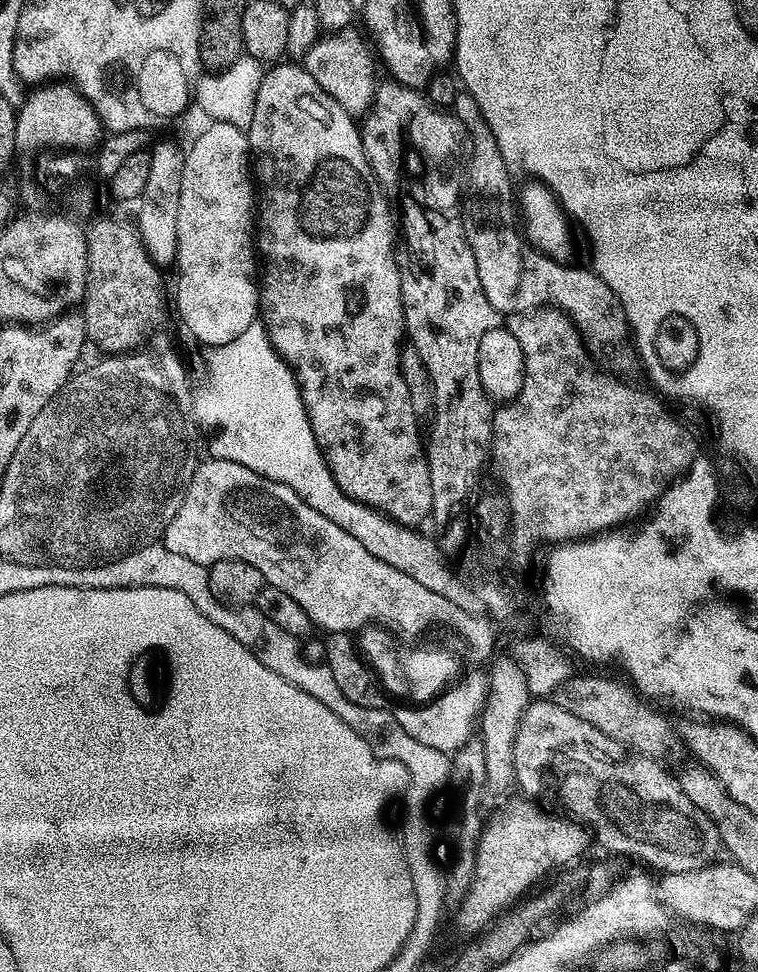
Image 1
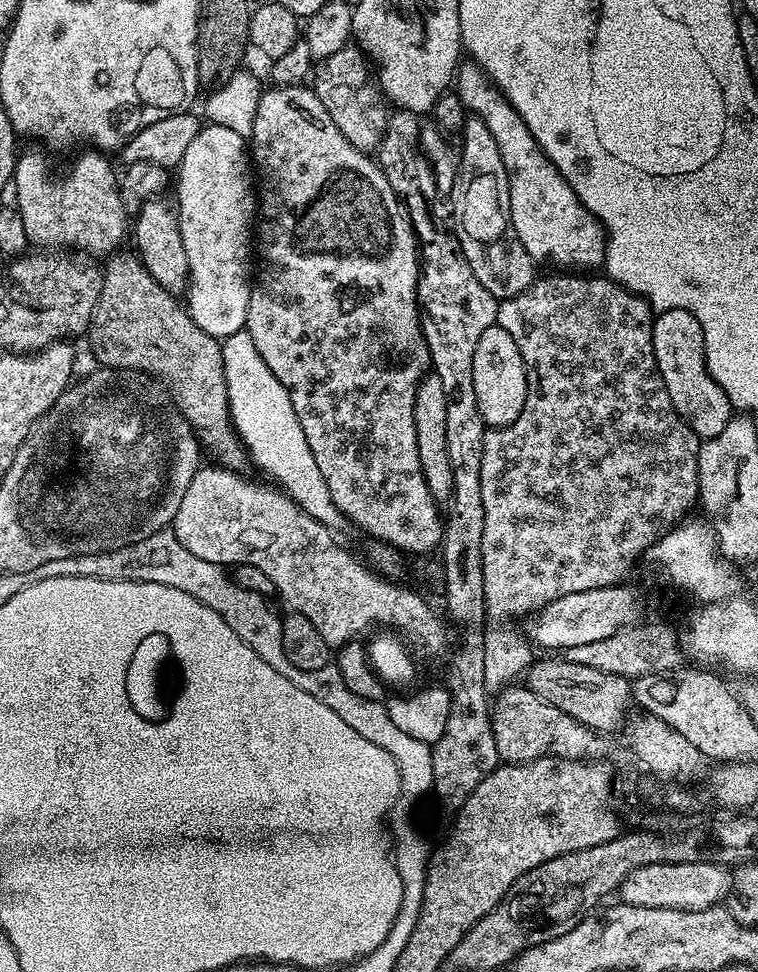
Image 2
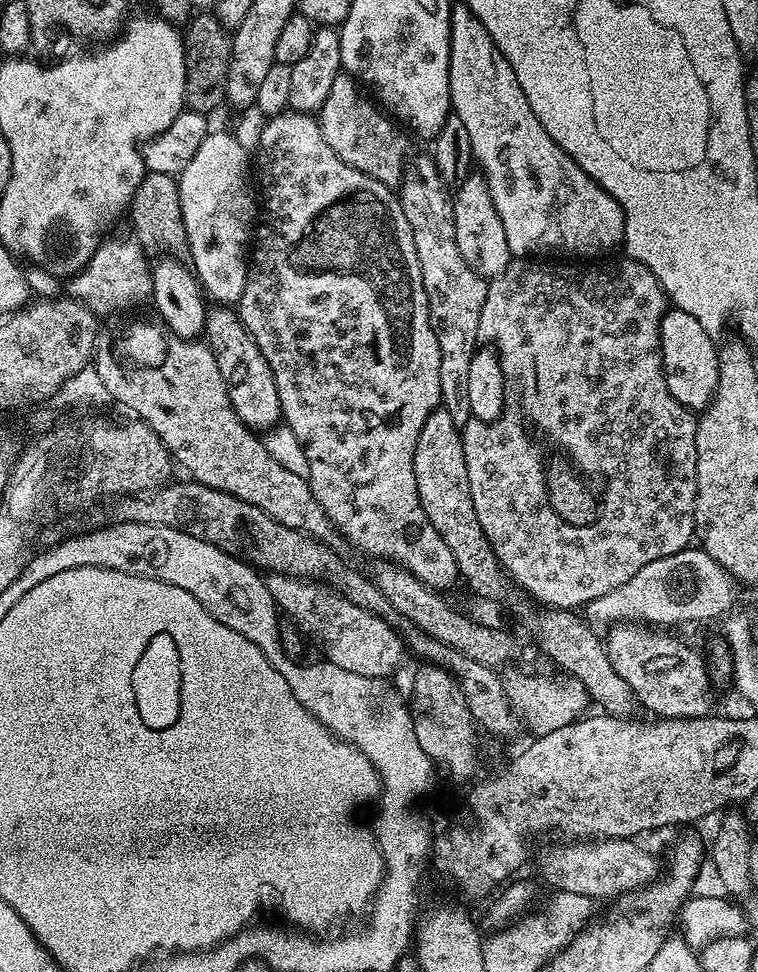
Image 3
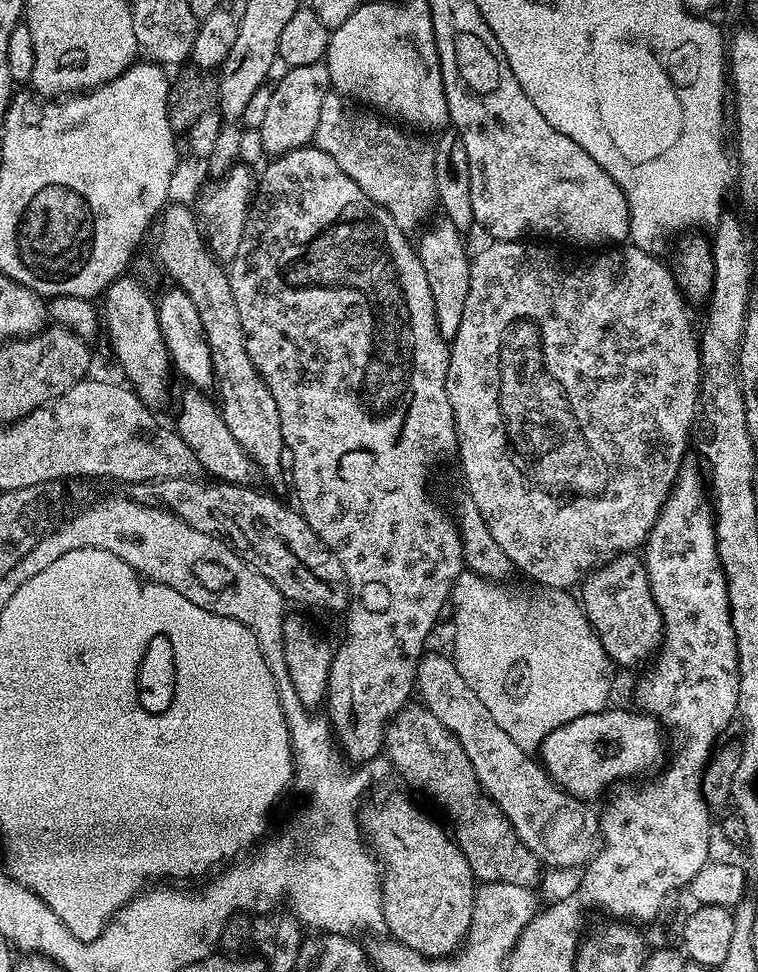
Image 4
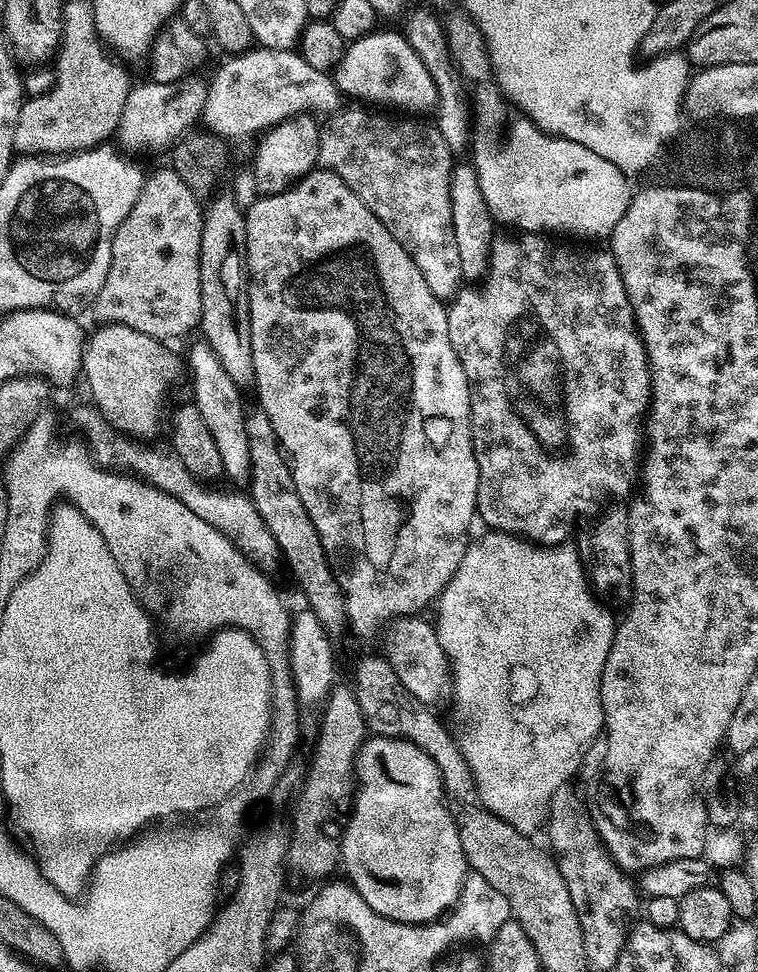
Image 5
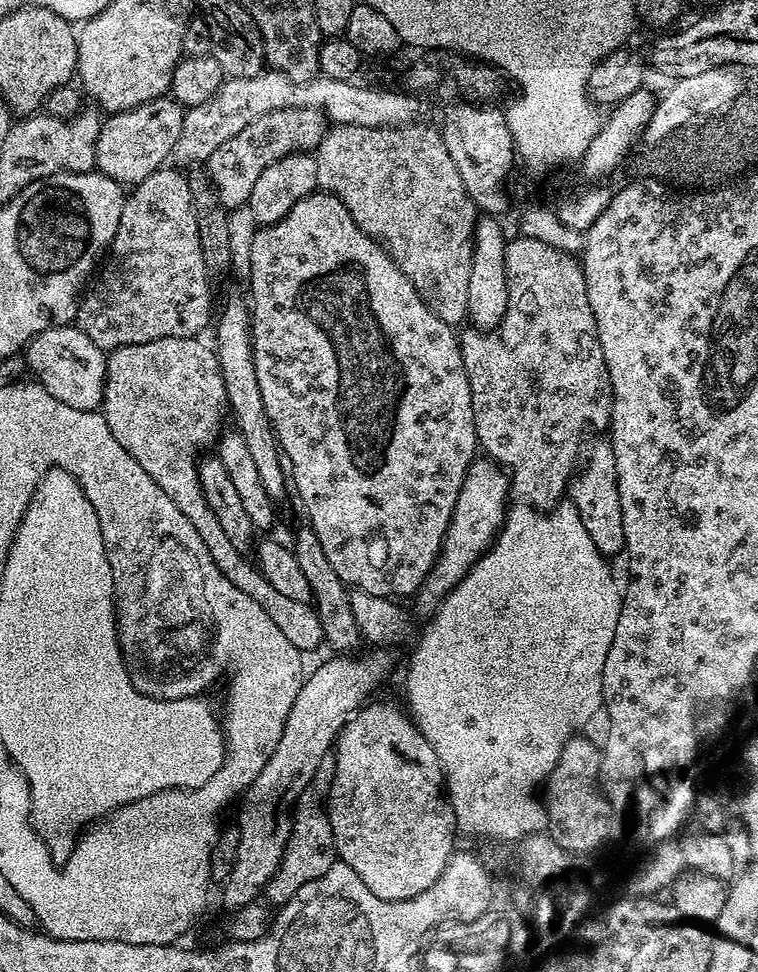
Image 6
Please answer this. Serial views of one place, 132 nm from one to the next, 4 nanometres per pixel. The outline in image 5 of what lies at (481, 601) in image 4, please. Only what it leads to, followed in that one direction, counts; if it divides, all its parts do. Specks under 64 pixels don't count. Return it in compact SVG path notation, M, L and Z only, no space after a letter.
M488 530L485 533L485 536L480 536L477 540L475 537L469 543L454 578L450 578L444 593L440 595L434 608L436 611L434 625L438 640L451 664L455 699L460 699L461 706L468 711L468 716L472 719L472 736L466 737L465 740L461 739L459 745L476 780L476 796L479 803L495 816L508 820L519 832L536 834L539 828L541 831L550 811L552 795L565 787L571 781L568 779L579 770L580 763L584 760L583 748L595 736L597 739L603 733L604 711L600 697L600 679L606 666L606 658L610 654L610 646L614 642L617 621L612 620L611 614L608 613L611 611L596 599L588 578L584 575L579 551L575 547L535 546L519 536L511 536L505 532Z

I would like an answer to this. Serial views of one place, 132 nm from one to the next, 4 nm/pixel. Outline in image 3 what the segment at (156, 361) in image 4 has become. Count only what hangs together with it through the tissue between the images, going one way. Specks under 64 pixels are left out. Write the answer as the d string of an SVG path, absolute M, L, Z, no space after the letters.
M135 238L128 240L105 239L97 246L88 263L71 277L66 284L69 297L83 301L97 318L107 312L124 312L135 304L147 301L152 295L152 264L149 253Z

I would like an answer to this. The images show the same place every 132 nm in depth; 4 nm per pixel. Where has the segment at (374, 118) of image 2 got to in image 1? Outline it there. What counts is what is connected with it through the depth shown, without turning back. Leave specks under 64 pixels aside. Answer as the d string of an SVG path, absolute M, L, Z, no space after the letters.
M349 26L341 32L321 35L302 59L302 67L308 71L310 78L314 78L314 82L318 82L318 86L322 86L322 90L326 90L326 94L330 94L330 98L334 98L334 102L338 102L338 106L342 106L342 110L349 112L353 118L363 117L372 107L378 83L373 49L365 33L357 28Z

